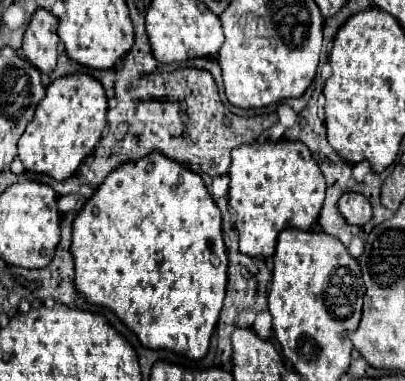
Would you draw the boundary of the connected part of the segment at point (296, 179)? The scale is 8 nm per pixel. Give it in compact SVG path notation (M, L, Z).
M265 141L251 143L233 149L233 161L229 169L231 187L229 187L229 207L235 211L235 229L239 231L239 249L249 257L271 257L275 253L277 235L283 229L295 227L309 231L317 221L323 199L325 199L325 179L315 163L311 151L301 141Z

